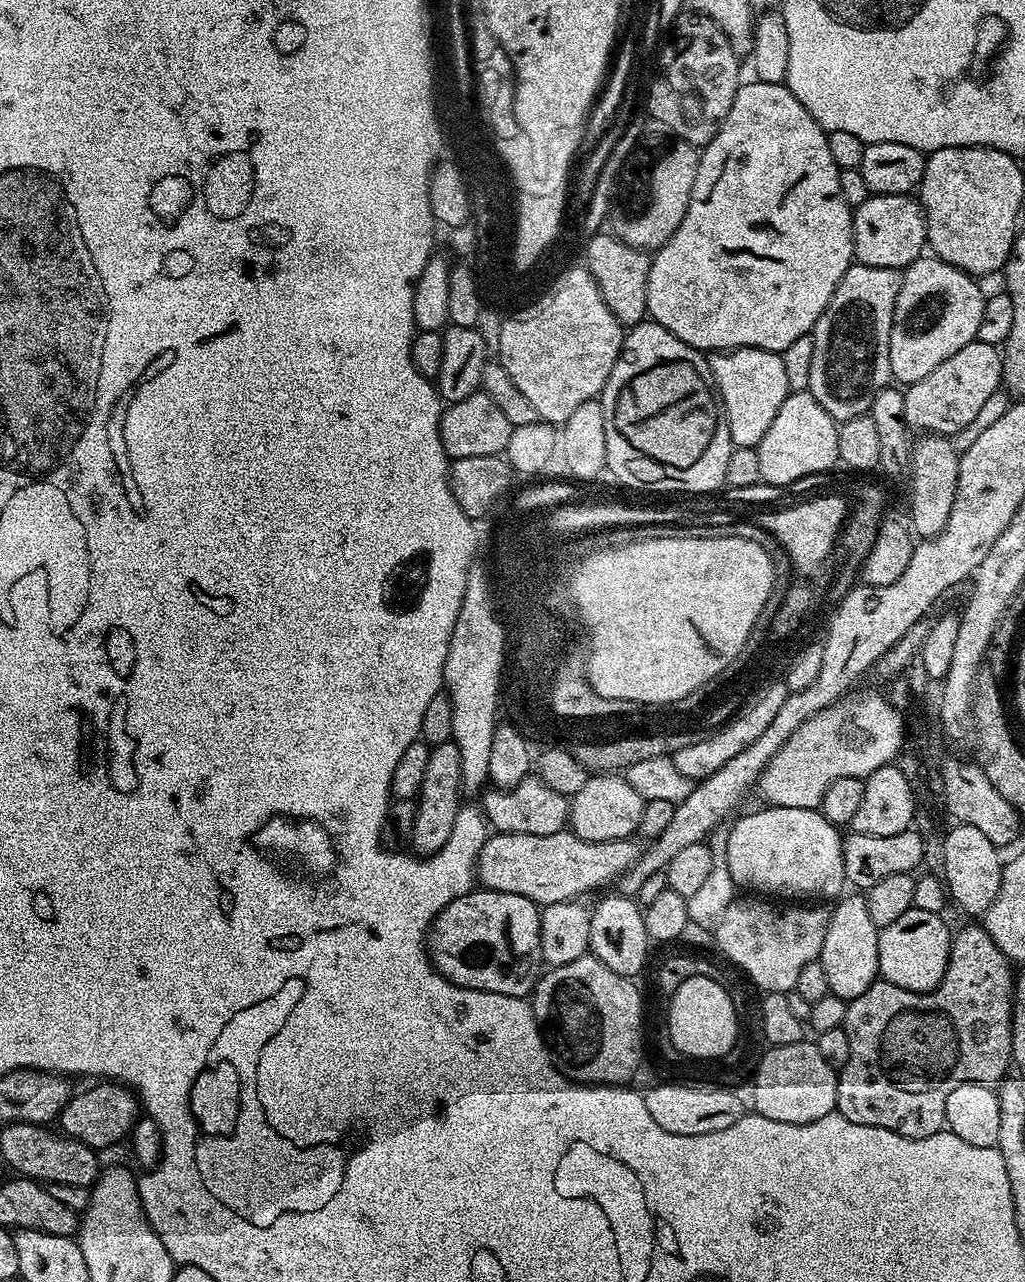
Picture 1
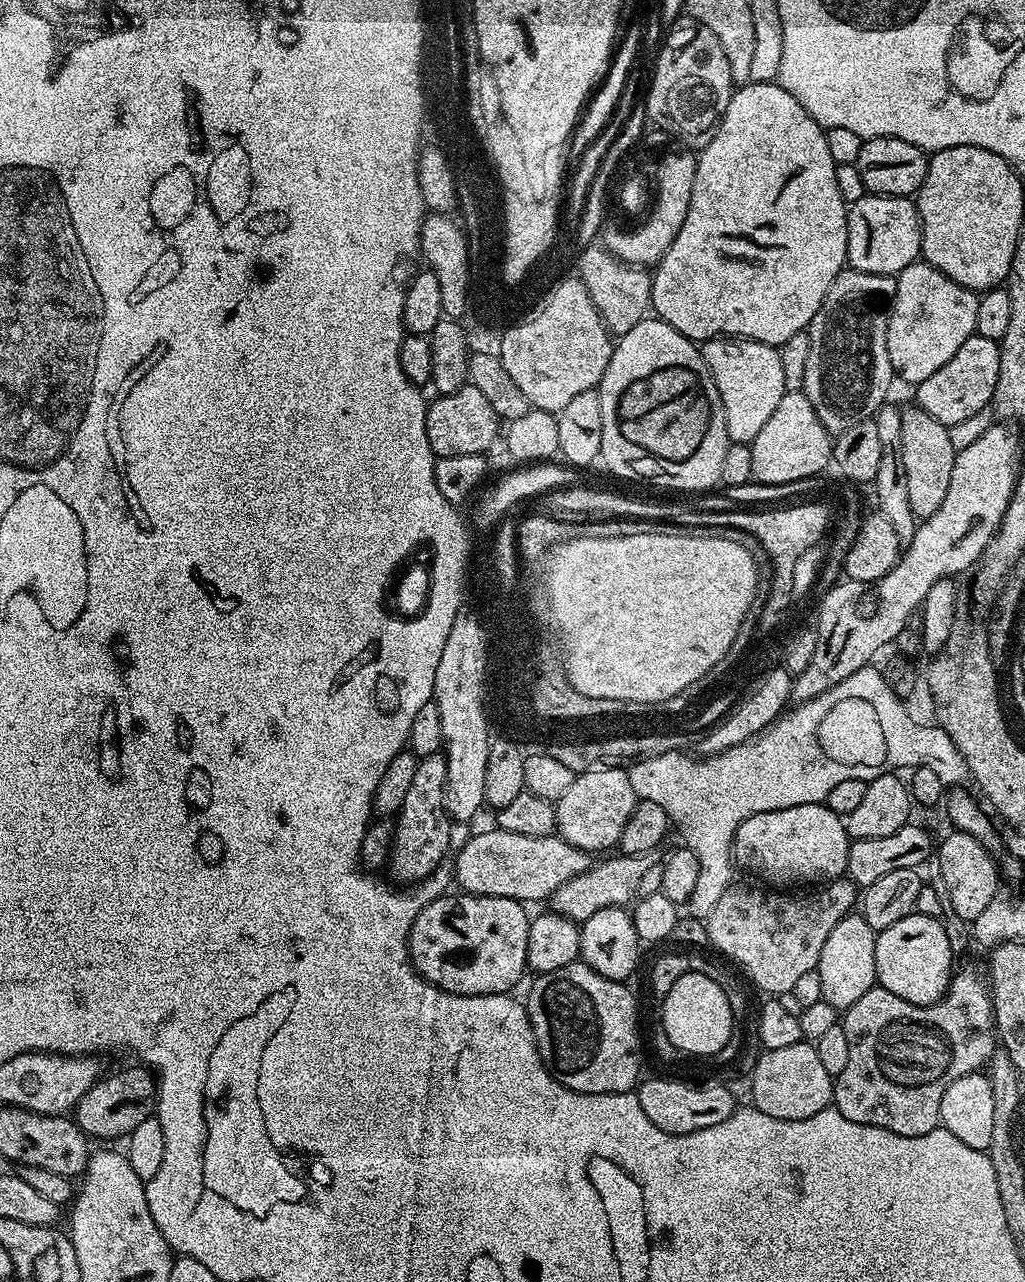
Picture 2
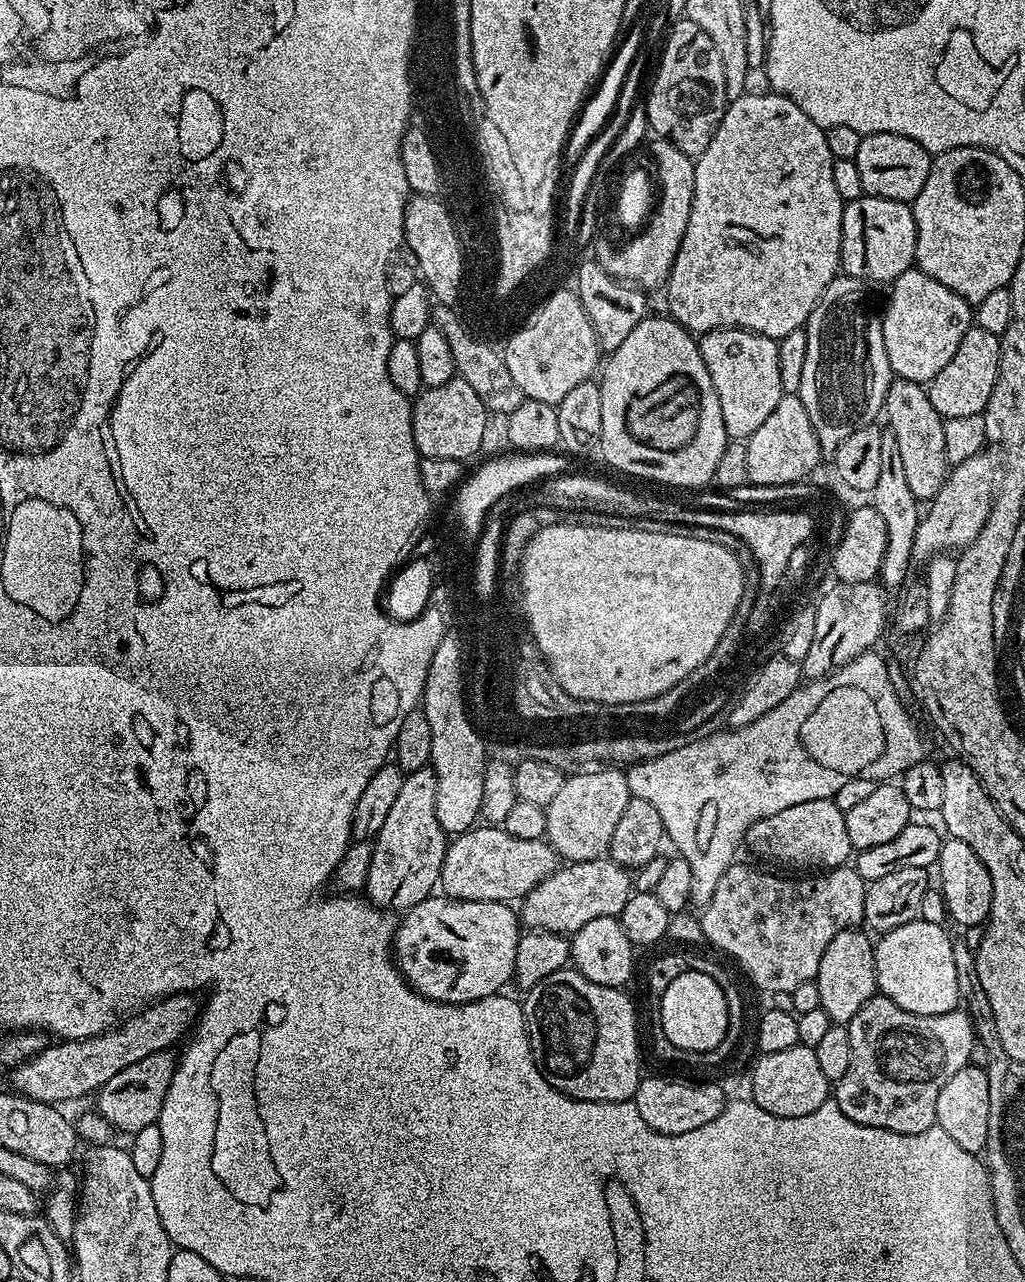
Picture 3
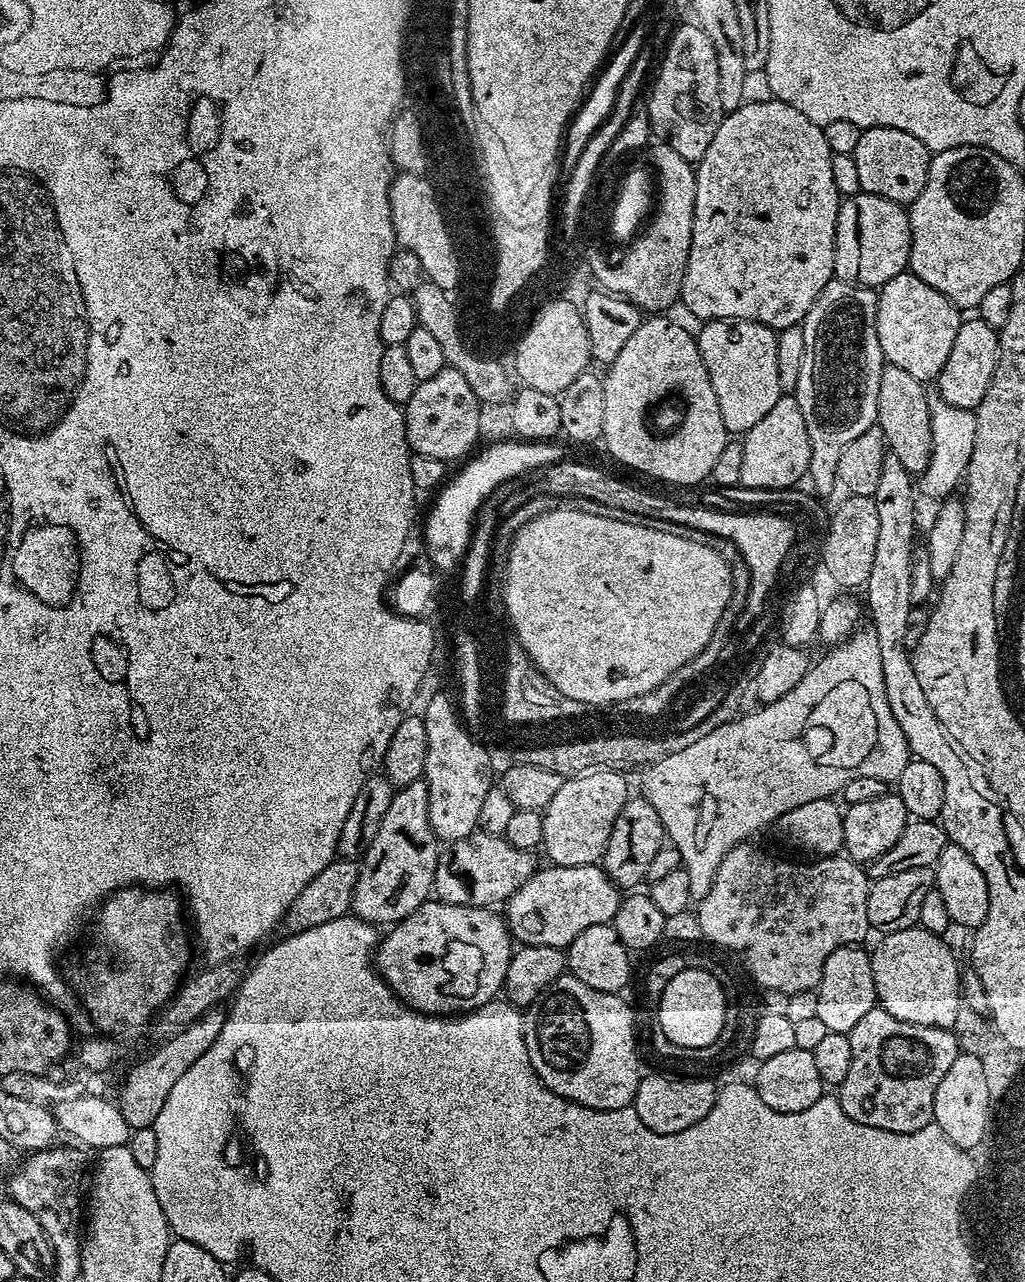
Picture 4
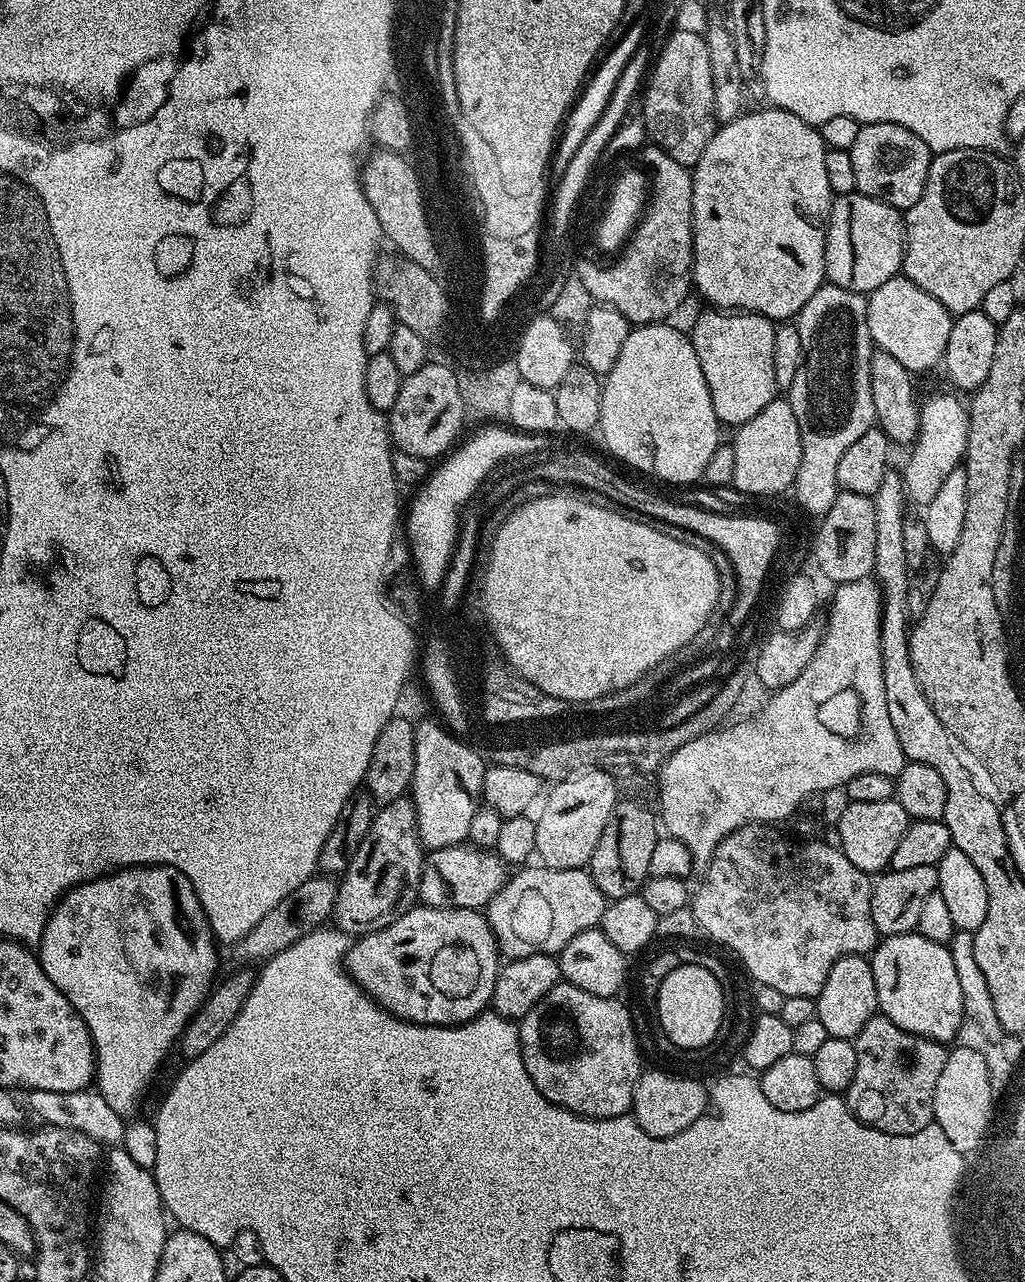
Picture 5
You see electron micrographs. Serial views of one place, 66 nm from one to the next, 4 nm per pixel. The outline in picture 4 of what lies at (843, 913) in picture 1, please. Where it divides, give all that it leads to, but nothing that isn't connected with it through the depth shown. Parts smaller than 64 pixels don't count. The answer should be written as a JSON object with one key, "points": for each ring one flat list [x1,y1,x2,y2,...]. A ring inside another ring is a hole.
{"points":[[849,946,846,948,839,948,838,950,834,950,834,954,830,954,830,958,826,958,826,966,822,966,822,978,820,979,820,987,815,989,816,997,818,998,818,1014,816,1015,818,1018,822,1018,823,1024,826,1026,826,1030,828,1032,842,1032,842,1033,850,1033,854,1030,854,1026,858,1026,858,1022,860,1021,866,1013,869,1012,871,1008,877,1007,878,1001,876,999,876,987,874,986,874,970,872,969,872,957,866,951,863,952,863,947,860,946]]}

